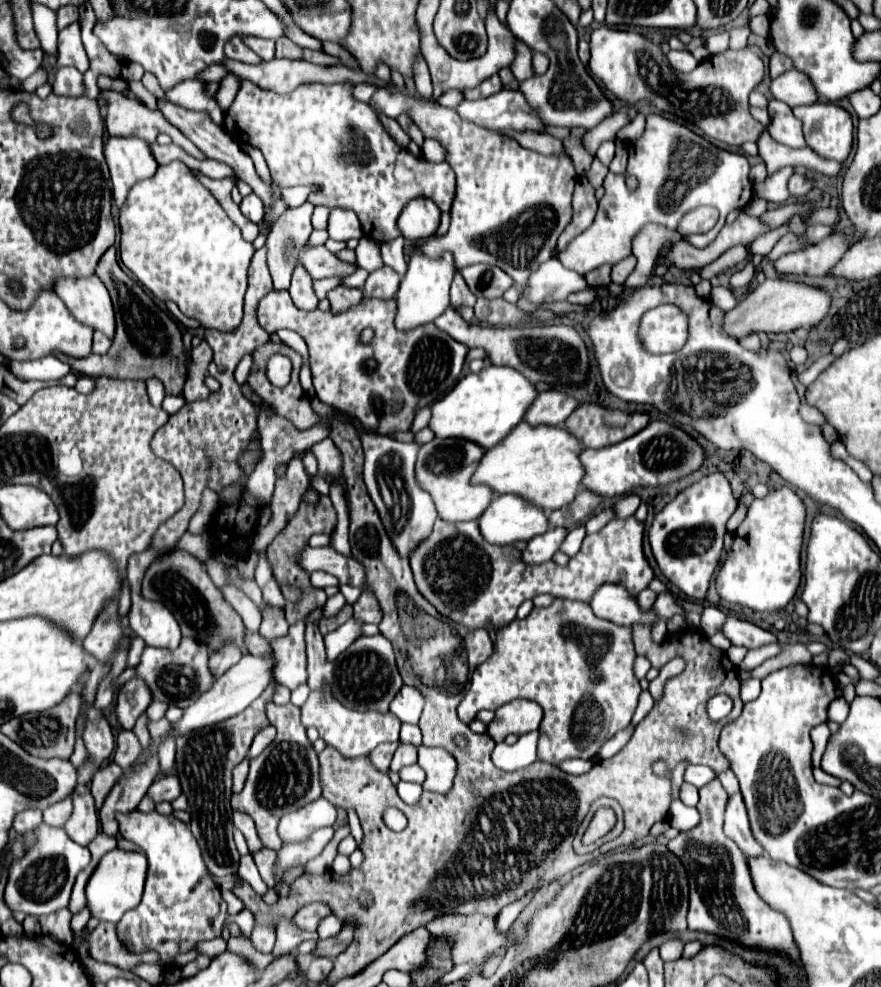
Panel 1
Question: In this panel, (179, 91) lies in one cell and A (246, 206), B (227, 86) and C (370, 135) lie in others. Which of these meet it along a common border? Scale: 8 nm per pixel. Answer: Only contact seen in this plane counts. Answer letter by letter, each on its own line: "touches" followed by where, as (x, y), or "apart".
A: apart
B: touches (217, 104)
C: touches (223, 119)

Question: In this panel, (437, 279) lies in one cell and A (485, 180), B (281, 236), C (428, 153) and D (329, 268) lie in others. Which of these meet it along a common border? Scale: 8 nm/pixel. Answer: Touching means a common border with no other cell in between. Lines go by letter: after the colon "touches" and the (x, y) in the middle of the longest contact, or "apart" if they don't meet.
A: touches (438, 257)
B: apart
C: apart
D: apart

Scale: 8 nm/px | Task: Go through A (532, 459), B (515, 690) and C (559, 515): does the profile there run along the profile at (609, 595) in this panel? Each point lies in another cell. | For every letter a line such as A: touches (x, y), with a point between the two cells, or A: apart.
A: apart
B: touches (605, 619)
C: apart

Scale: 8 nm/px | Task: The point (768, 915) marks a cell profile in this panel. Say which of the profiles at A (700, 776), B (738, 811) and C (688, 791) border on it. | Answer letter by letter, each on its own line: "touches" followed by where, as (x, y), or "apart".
A: touches (708, 782)
B: touches (726, 834)
C: touches (699, 796)

